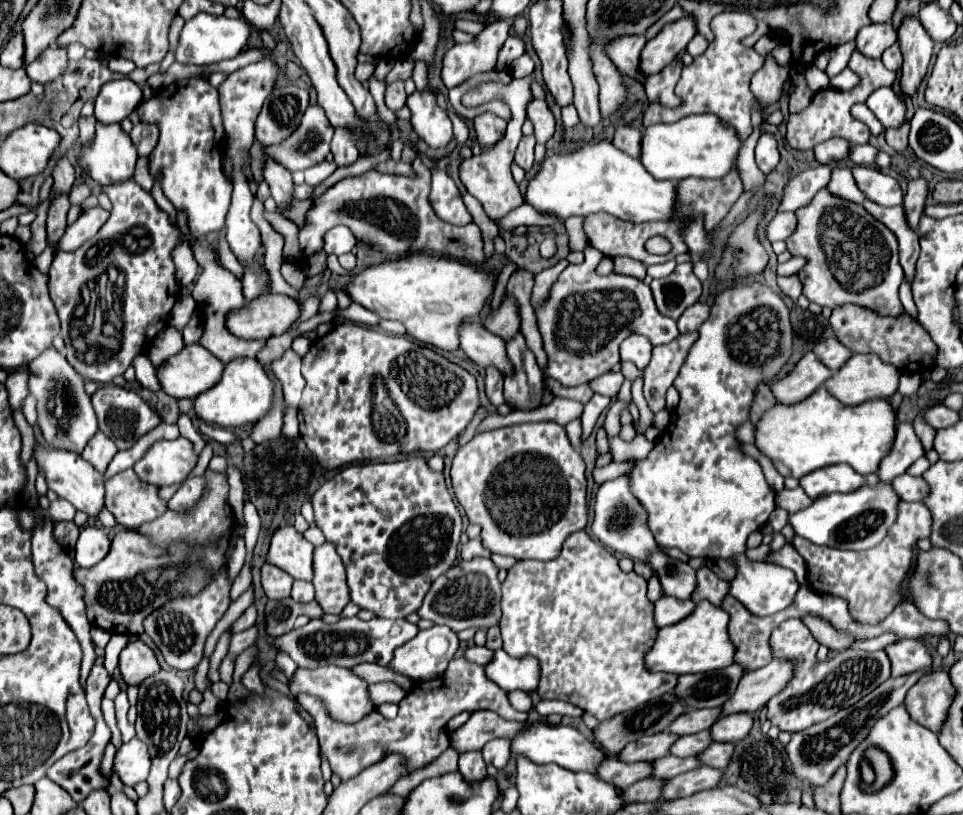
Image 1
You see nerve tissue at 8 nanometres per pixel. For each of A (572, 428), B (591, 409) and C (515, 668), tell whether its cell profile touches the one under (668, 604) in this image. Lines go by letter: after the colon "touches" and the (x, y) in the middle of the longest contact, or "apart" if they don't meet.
A: apart
B: apart
C: apart

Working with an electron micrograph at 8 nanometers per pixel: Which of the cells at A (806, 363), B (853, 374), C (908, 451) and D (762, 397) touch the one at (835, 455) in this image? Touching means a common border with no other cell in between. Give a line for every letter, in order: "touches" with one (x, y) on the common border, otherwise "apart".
A: touches (800, 399)
B: touches (849, 405)
C: touches (889, 450)
D: touches (765, 411)

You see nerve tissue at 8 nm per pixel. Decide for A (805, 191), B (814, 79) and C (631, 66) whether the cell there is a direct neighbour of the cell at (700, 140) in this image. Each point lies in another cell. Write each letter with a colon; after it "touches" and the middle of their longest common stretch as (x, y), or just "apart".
A: apart
B: apart
C: apart

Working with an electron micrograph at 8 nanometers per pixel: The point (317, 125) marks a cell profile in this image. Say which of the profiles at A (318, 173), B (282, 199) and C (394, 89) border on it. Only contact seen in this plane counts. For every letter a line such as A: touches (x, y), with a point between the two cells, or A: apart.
A: touches (314, 165)
B: touches (278, 161)
C: apart

